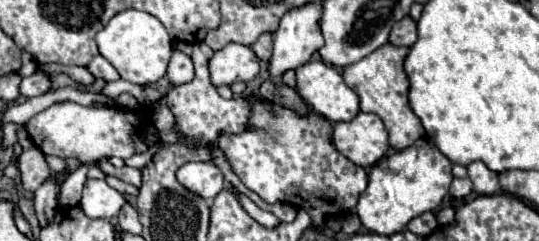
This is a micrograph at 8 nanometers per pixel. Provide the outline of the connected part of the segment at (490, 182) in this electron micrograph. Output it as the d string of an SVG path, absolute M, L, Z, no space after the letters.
M474 161L474 163L468 165L468 177L472 179L474 191L478 195L494 195L494 193L500 193L498 175L494 171L490 171L482 161Z

